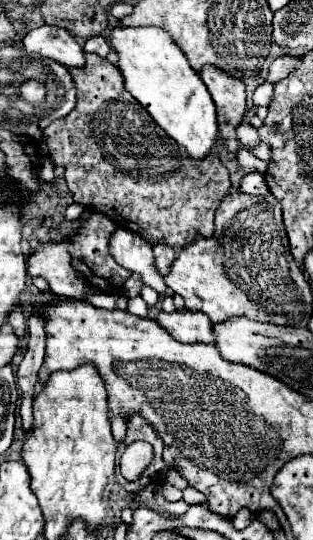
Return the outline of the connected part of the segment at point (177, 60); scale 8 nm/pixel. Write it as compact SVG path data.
M115 27L111 49L119 53L117 67L123 73L125 89L149 111L155 123L195 161L211 155L219 143L215 103L173 39L159 27Z

